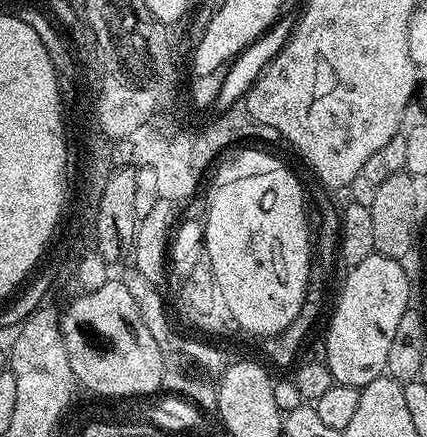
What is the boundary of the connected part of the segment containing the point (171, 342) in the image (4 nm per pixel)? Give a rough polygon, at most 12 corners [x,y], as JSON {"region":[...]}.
{"region":[[129,269],[123,281],[159,357],[161,387],[209,405],[227,355],[169,324],[162,288]]}

